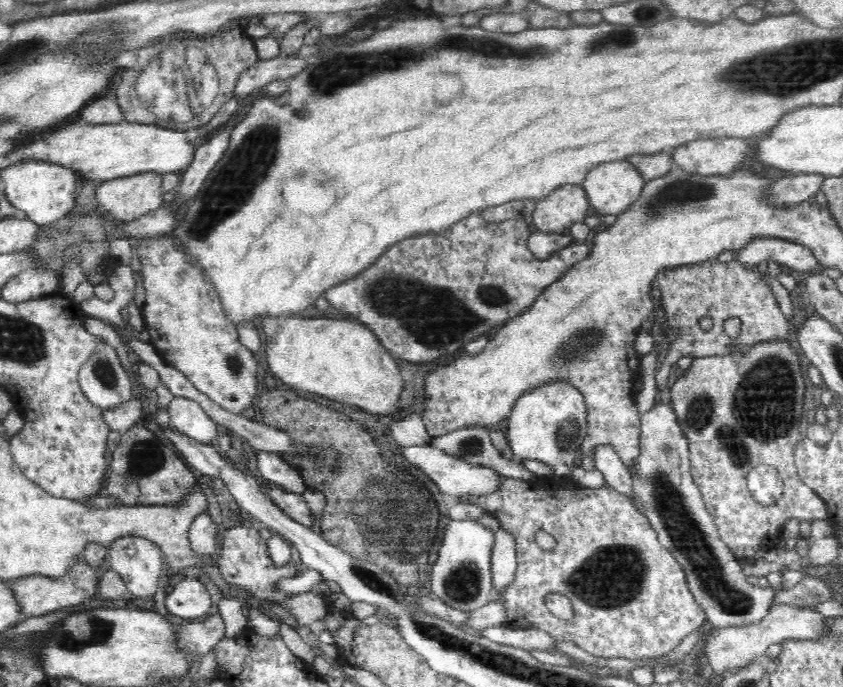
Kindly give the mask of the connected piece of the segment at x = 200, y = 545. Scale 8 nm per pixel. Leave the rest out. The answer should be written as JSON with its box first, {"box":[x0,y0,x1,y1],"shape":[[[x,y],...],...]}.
{"box":[189,510,218,556],"shape":[[[204,510],[197,518],[194,518],[193,524],[189,530],[189,541],[191,550],[195,556],[210,556],[216,552],[218,526],[212,520],[207,510]]]}

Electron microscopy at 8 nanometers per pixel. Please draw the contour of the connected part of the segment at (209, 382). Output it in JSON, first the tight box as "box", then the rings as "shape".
{"box":[133,234,258,414],"shape":[[[168,234],[152,236],[152,238],[136,239],[138,240],[138,243],[133,247],[137,249],[139,254],[140,262],[142,264],[140,276],[144,284],[144,289],[146,289],[146,302],[141,309],[141,312],[145,321],[146,331],[150,334],[149,344],[156,348],[156,353],[160,355],[160,359],[162,359],[166,365],[176,368],[178,371],[182,372],[182,374],[186,375],[186,377],[190,379],[190,382],[194,384],[194,387],[205,395],[208,395],[210,400],[216,402],[216,404],[220,405],[220,407],[234,414],[248,414],[253,404],[252,400],[254,400],[254,396],[256,396],[256,386],[258,386],[258,362],[256,362],[254,354],[252,354],[246,346],[243,346],[240,342],[238,342],[237,328],[235,328],[234,324],[226,318],[226,314],[224,314],[225,308],[223,308],[222,304],[220,304],[220,296],[218,296],[216,288],[212,286],[212,281],[210,281],[208,275],[204,273],[204,269],[202,269],[202,267],[190,263],[190,257],[188,257],[184,251],[180,251],[174,247],[172,243],[173,238],[168,237]]]}

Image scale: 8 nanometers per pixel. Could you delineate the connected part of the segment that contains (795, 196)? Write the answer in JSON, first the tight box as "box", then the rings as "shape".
{"box":[772,173,827,206],"shape":[[[818,173],[784,174],[772,186],[772,201],[784,206],[794,206],[807,201],[821,189],[827,176]]]}

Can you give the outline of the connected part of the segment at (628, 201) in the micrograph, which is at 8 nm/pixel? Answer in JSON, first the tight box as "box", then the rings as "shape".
{"box":[581,159,645,217],"shape":[[[626,159],[603,162],[590,169],[581,182],[583,189],[588,195],[588,202],[593,212],[603,217],[607,214],[619,215],[640,198],[645,185],[645,178],[638,171],[637,167]]]}

